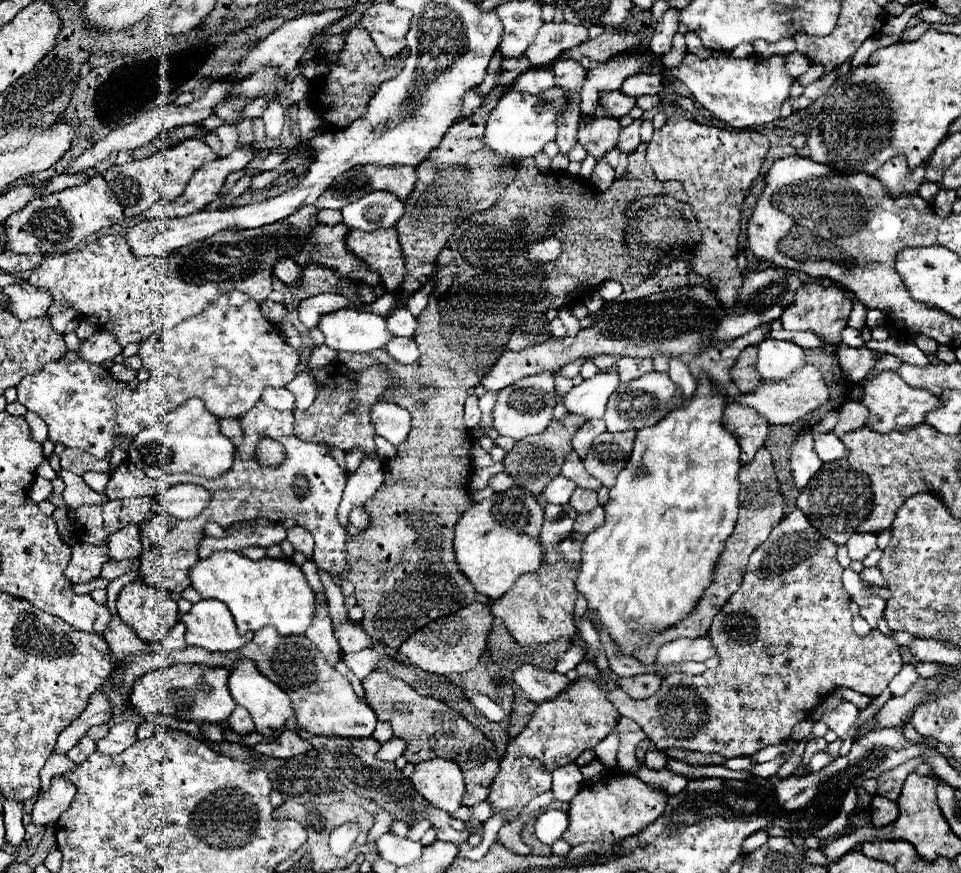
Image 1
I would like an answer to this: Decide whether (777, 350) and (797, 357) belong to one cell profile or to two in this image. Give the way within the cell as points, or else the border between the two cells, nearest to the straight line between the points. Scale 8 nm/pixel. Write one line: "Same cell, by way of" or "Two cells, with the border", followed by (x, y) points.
Same cell, by way of (786, 354)

